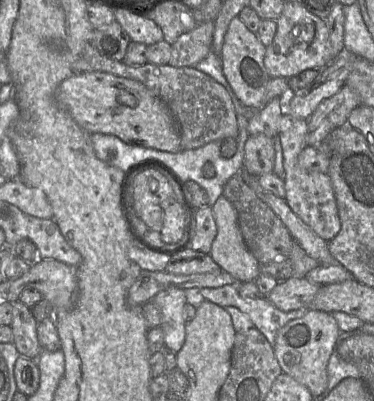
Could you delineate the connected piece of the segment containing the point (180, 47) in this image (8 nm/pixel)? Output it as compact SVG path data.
M199 23L190 32L182 34L174 44L169 64L173 67L194 67L212 51L215 24Z

